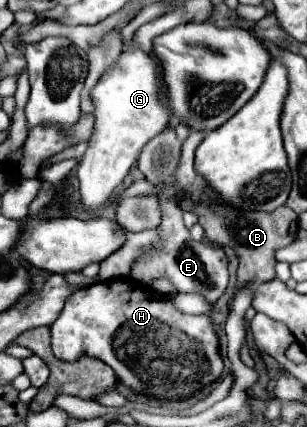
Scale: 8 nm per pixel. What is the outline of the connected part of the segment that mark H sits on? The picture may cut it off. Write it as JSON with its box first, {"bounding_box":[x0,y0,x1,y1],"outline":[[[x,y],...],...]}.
{"bounding_box":[52,278,224,400],"outline":[[[130,278],[96,282],[68,298],[52,328],[52,352],[74,362],[82,352],[114,368],[124,386],[156,400],[186,400],[220,380],[224,364],[210,316],[180,312],[170,300]]]}

